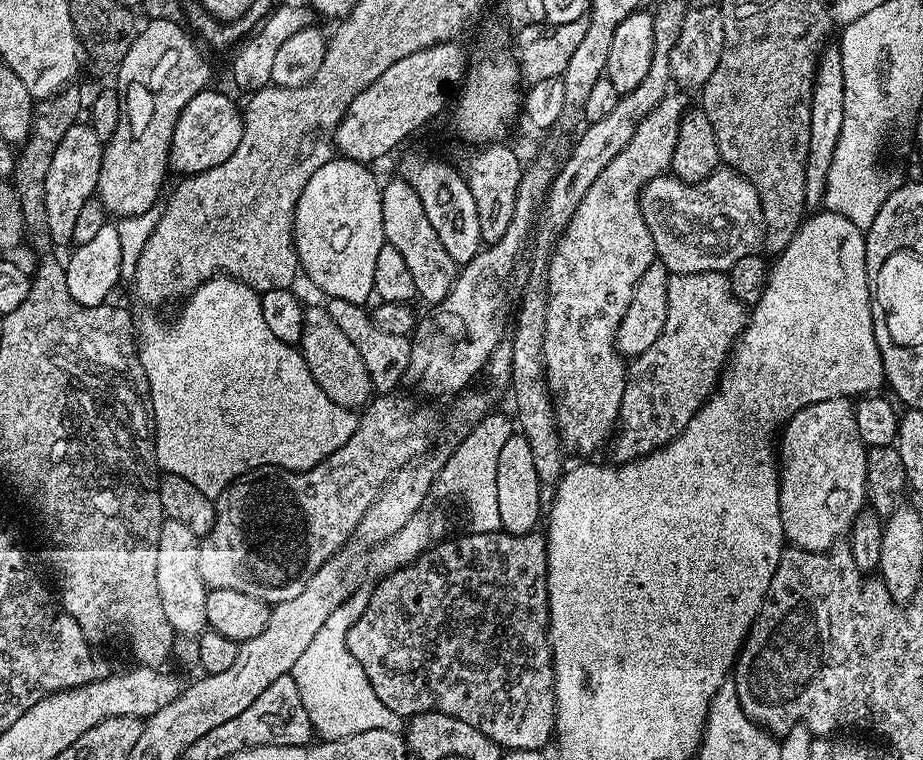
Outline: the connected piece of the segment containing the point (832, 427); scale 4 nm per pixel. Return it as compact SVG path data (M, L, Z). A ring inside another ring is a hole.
M836 397L834 399L827 400L826 402L816 402L812 404L808 404L806 407L803 407L802 410L795 412L794 415L792 415L791 419L788 420L787 424L783 427L780 439L782 438L782 450L780 449L780 466L779 469L780 473L780 490L779 490L779 516L782 518L782 528L784 532L785 539L791 544L794 545L797 548L802 548L807 550L808 552L825 552L828 551L829 548L833 547L839 540L837 540L841 534L842 537L844 535L847 535L852 528L852 524L857 518L857 514L866 506L867 503L867 492L866 492L866 486L867 486L867 474L866 474L866 466L867 466L867 447L864 445L863 441L861 440L858 432L858 424L856 420L856 410L855 405L853 404L853 401L849 397Z

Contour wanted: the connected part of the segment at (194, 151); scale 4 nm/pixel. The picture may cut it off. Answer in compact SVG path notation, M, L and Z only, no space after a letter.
M205 90L194 94L194 98L186 102L174 126L168 166L173 173L180 172L181 177L196 176L199 172L205 172L226 162L226 158L230 158L230 154L238 150L238 142L242 142L244 118L241 109L238 104L236 108L235 102L230 97L212 91Z

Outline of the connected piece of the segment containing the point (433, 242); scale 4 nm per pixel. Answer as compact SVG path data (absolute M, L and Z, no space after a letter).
M407 179L392 180L380 189L382 194L382 226L386 243L394 246L398 254L406 262L410 274L414 278L416 296L431 306L442 302L446 294L450 294L450 286L454 286L458 266L450 254L446 254L446 246L438 239L434 226L430 226L430 218L426 218L426 210L422 206L422 198L410 186Z

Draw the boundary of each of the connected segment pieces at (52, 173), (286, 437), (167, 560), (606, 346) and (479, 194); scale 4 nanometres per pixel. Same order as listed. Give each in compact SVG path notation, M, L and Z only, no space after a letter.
M77 122L62 134L62 142L58 142L58 150L54 150L54 158L50 162L50 170L46 174L46 226L48 239L53 245L72 244L74 225L82 206L96 196L98 174L102 170L105 141L94 134L92 125Z
M227 274L213 276L204 281L183 301L184 309L176 316L173 324L163 326L158 320L152 320L148 324L150 332L141 335L138 340L138 355L144 373L148 379L148 399L150 401L150 415L154 425L154 439L156 441L156 462L165 473L186 478L191 485L202 490L203 494L211 498L218 497L222 490L232 481L237 480L242 474L251 472L254 468L261 467L262 462L274 462L277 468L288 468L291 472L299 472L305 468L312 468L318 462L322 462L338 446L342 446L354 434L356 429L357 413L350 408L338 406L314 382L310 370L306 366L303 356L293 345L274 338L270 326L266 326L266 318L262 318L262 306L260 305L260 293L250 286L246 286L241 280L236 280Z
M165 519L160 537L158 538L158 595L162 597L162 610L166 613L166 622L170 622L173 633L189 638L195 638L208 627L206 618L206 598L209 589L205 588L202 582L202 574L198 574L198 550L200 549L200 540L189 527L184 526L182 522Z
M669 94L646 114L646 118L642 118L642 122L638 122L634 138L630 138L626 148L606 166L606 170L602 170L602 174L598 174L598 178L594 178L594 186L590 186L582 202L578 202L578 208L560 235L548 263L544 374L548 377L548 391L552 393L560 442L569 453L577 452L580 458L591 457L588 455L598 451L604 443L605 447L620 419L626 360L616 350L616 331L626 314L638 278L642 278L657 259L656 243L640 209L640 194L644 185L671 169L674 142L678 142L678 126L685 111L683 98Z
M493 142L487 146L476 150L476 153L468 160L466 167L466 179L470 194L474 194L474 206L478 210L478 230L480 239L485 245L498 242L502 234L506 234L506 229L510 226L510 218L514 218L514 202L518 198L518 186L524 173L522 160L516 157L516 152L512 148L507 148L507 143Z

